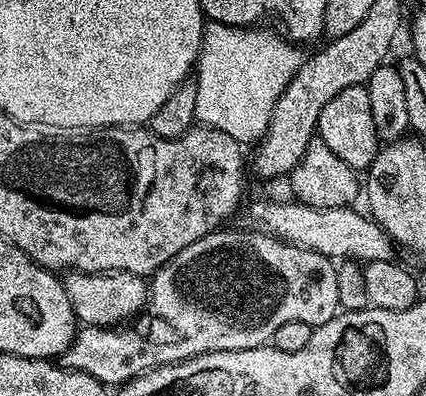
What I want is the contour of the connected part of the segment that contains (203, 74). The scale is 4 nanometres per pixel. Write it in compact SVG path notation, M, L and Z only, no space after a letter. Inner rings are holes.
M209 20L203 30L201 52L197 56L195 79L196 123L231 134L242 146L256 145L264 136L279 94L301 68L303 53L284 35L276 36L265 26L236 28Z

